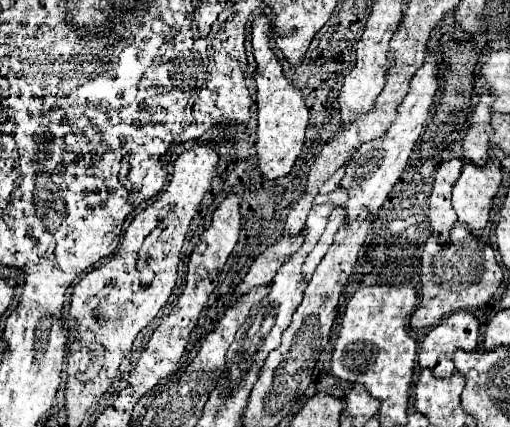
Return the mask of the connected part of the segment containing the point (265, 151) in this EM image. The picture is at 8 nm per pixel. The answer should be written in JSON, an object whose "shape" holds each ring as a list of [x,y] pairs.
{"shape":[[[257,16],[253,22],[253,54],[257,62],[255,82],[257,82],[257,170],[267,180],[287,176],[301,154],[305,140],[305,98],[299,88],[293,86],[289,78],[283,76],[281,64],[269,46],[269,18]]]}

